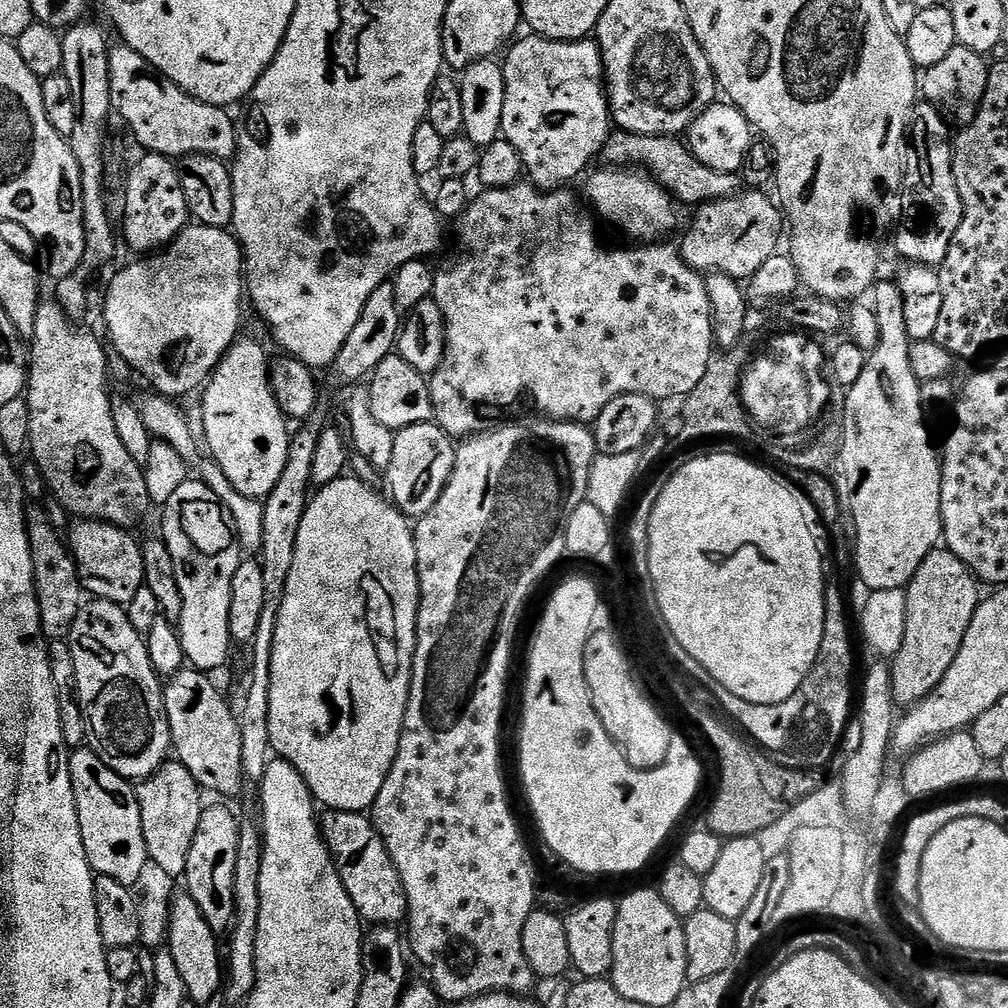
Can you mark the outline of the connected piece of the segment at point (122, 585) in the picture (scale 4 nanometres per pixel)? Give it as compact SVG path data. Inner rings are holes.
M80 518L75 521L72 533L67 533L66 543L76 561L80 587L89 597L109 600L127 606L130 598L144 587L144 555L140 553L141 541L132 537L131 531L105 524L103 520Z

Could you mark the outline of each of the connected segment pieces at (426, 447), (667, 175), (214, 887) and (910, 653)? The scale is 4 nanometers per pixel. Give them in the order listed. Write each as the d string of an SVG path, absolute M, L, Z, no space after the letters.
M435 422L406 426L396 433L394 454L390 458L390 466L386 470L386 484L388 480L389 493L387 492L387 495L400 513L409 518L422 517L430 510L430 506L434 506L434 502L438 502L438 498L442 498L442 490L446 490L446 482L450 478L456 461L456 449L457 445L454 443L453 437L442 431L439 424Z
M616 130L604 143L602 160L603 158L603 163L608 166L639 166L646 170L647 175L661 184L681 205L708 204L712 200L734 196L742 188L742 180L737 173L719 172L702 166L702 162L698 162L698 158L694 158L689 152L683 139L671 136L643 136Z
M216 804L213 808L205 807L201 814L201 821L198 824L197 833L194 834L193 845L190 846L189 858L183 875L188 880L187 895L192 896L197 903L202 918L209 924L214 933L227 933L231 929L236 903L234 902L234 862L238 862L238 842L240 841L241 821L228 808Z
M943 546L933 548L914 578L904 588L906 594L906 632L902 634L902 650L891 657L892 698L897 705L911 706L926 698L950 670L962 638L974 618L982 599L981 585L953 552Z

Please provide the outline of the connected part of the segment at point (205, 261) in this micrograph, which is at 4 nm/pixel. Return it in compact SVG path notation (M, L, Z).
M189 223L176 235L175 240L167 248L149 255L147 258L140 258L137 264L128 264L108 284L108 297L104 300L104 320L108 323L108 336L112 339L111 347L125 359L131 371L138 374L141 372L149 380L151 387L161 396L169 398L181 398L187 392L192 392L196 387L207 381L208 377L216 371L220 360L228 352L229 346L238 338L240 328L240 299L243 301L246 296L246 281L244 278L244 254L240 241L236 239L231 231L222 228L211 228L205 224Z

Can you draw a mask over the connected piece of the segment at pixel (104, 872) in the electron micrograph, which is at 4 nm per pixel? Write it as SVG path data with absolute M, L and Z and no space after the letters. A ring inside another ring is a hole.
M81 746L69 755L68 769L74 790L74 802L78 810L78 826L82 834L82 846L86 850L88 864L96 876L114 878L114 882L132 885L138 879L142 866L149 860L146 840L143 837L142 815L139 814L136 789L127 779L124 779L110 768L88 746Z

